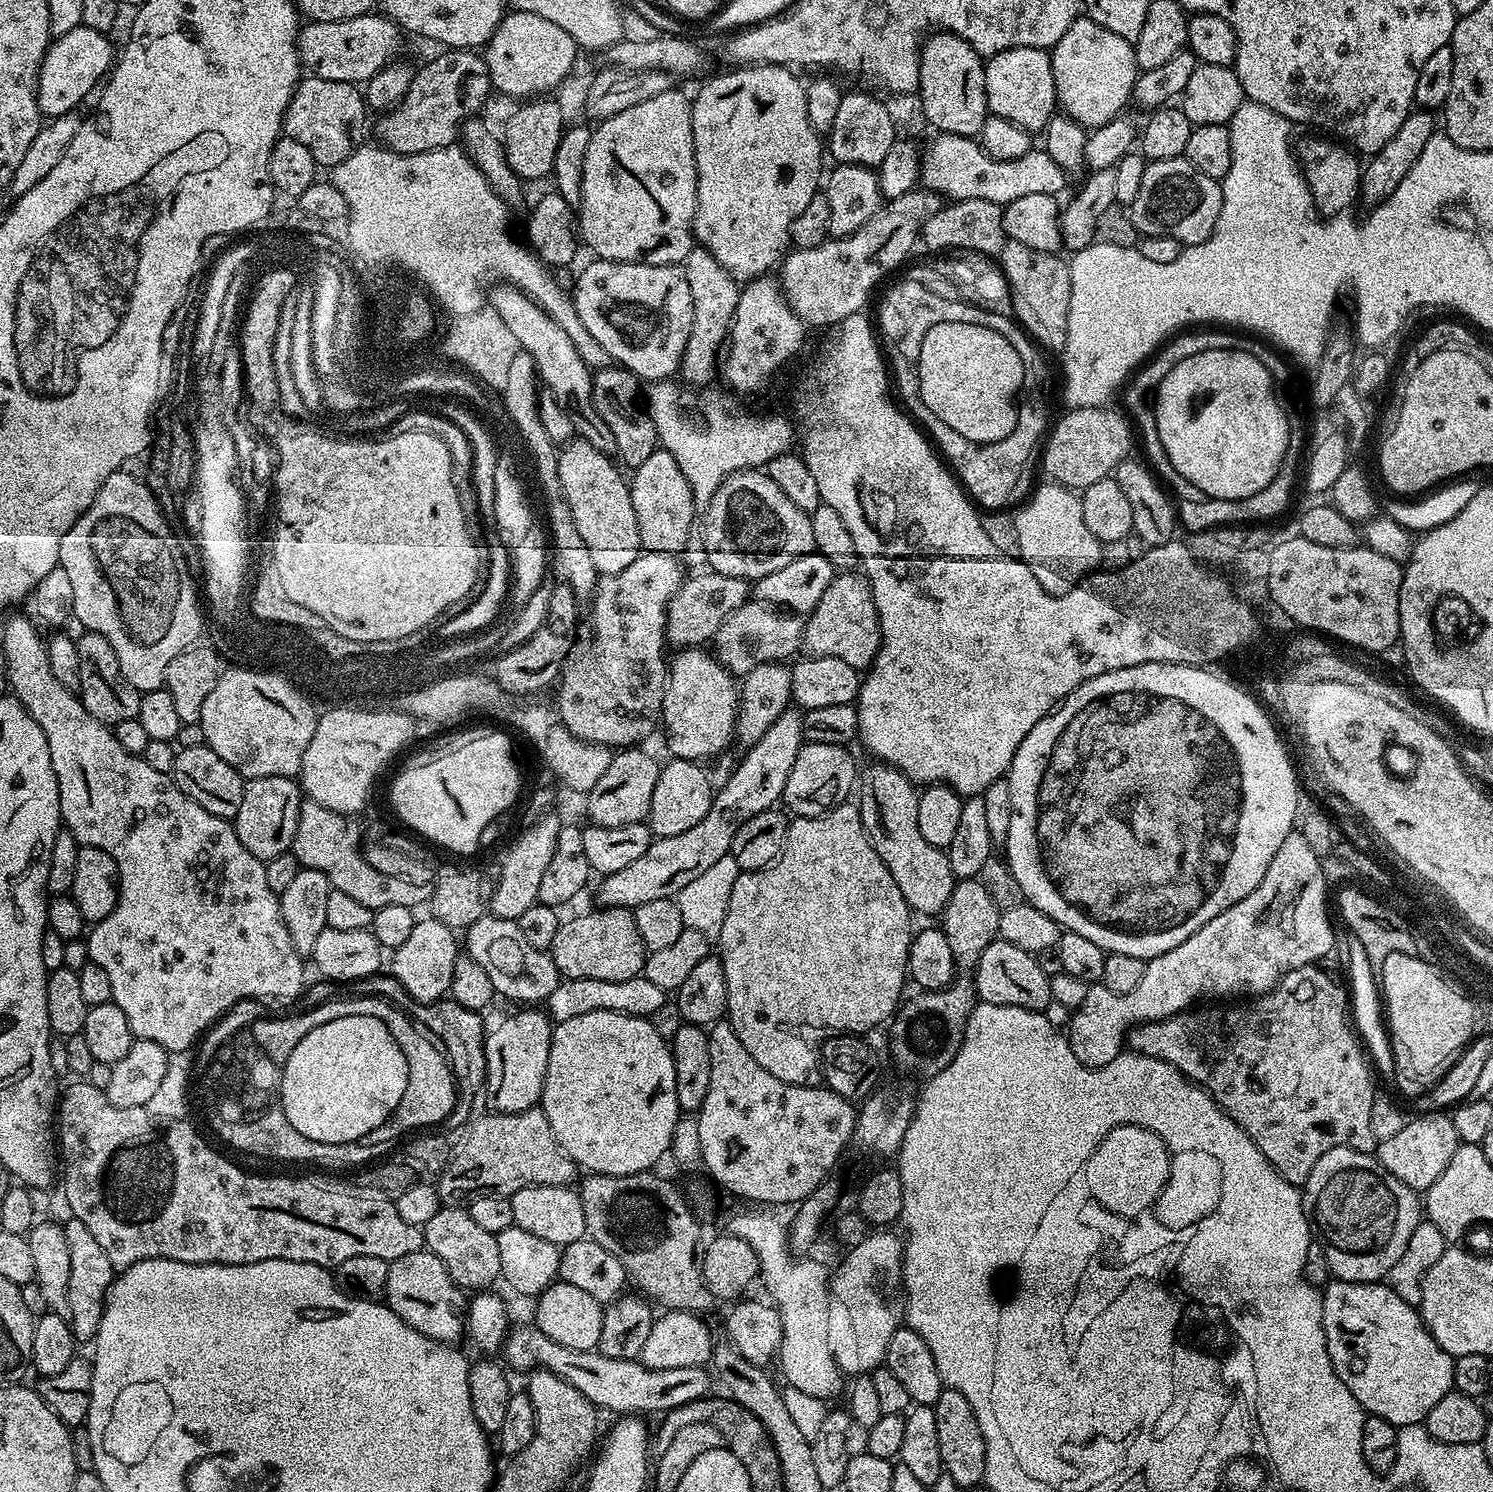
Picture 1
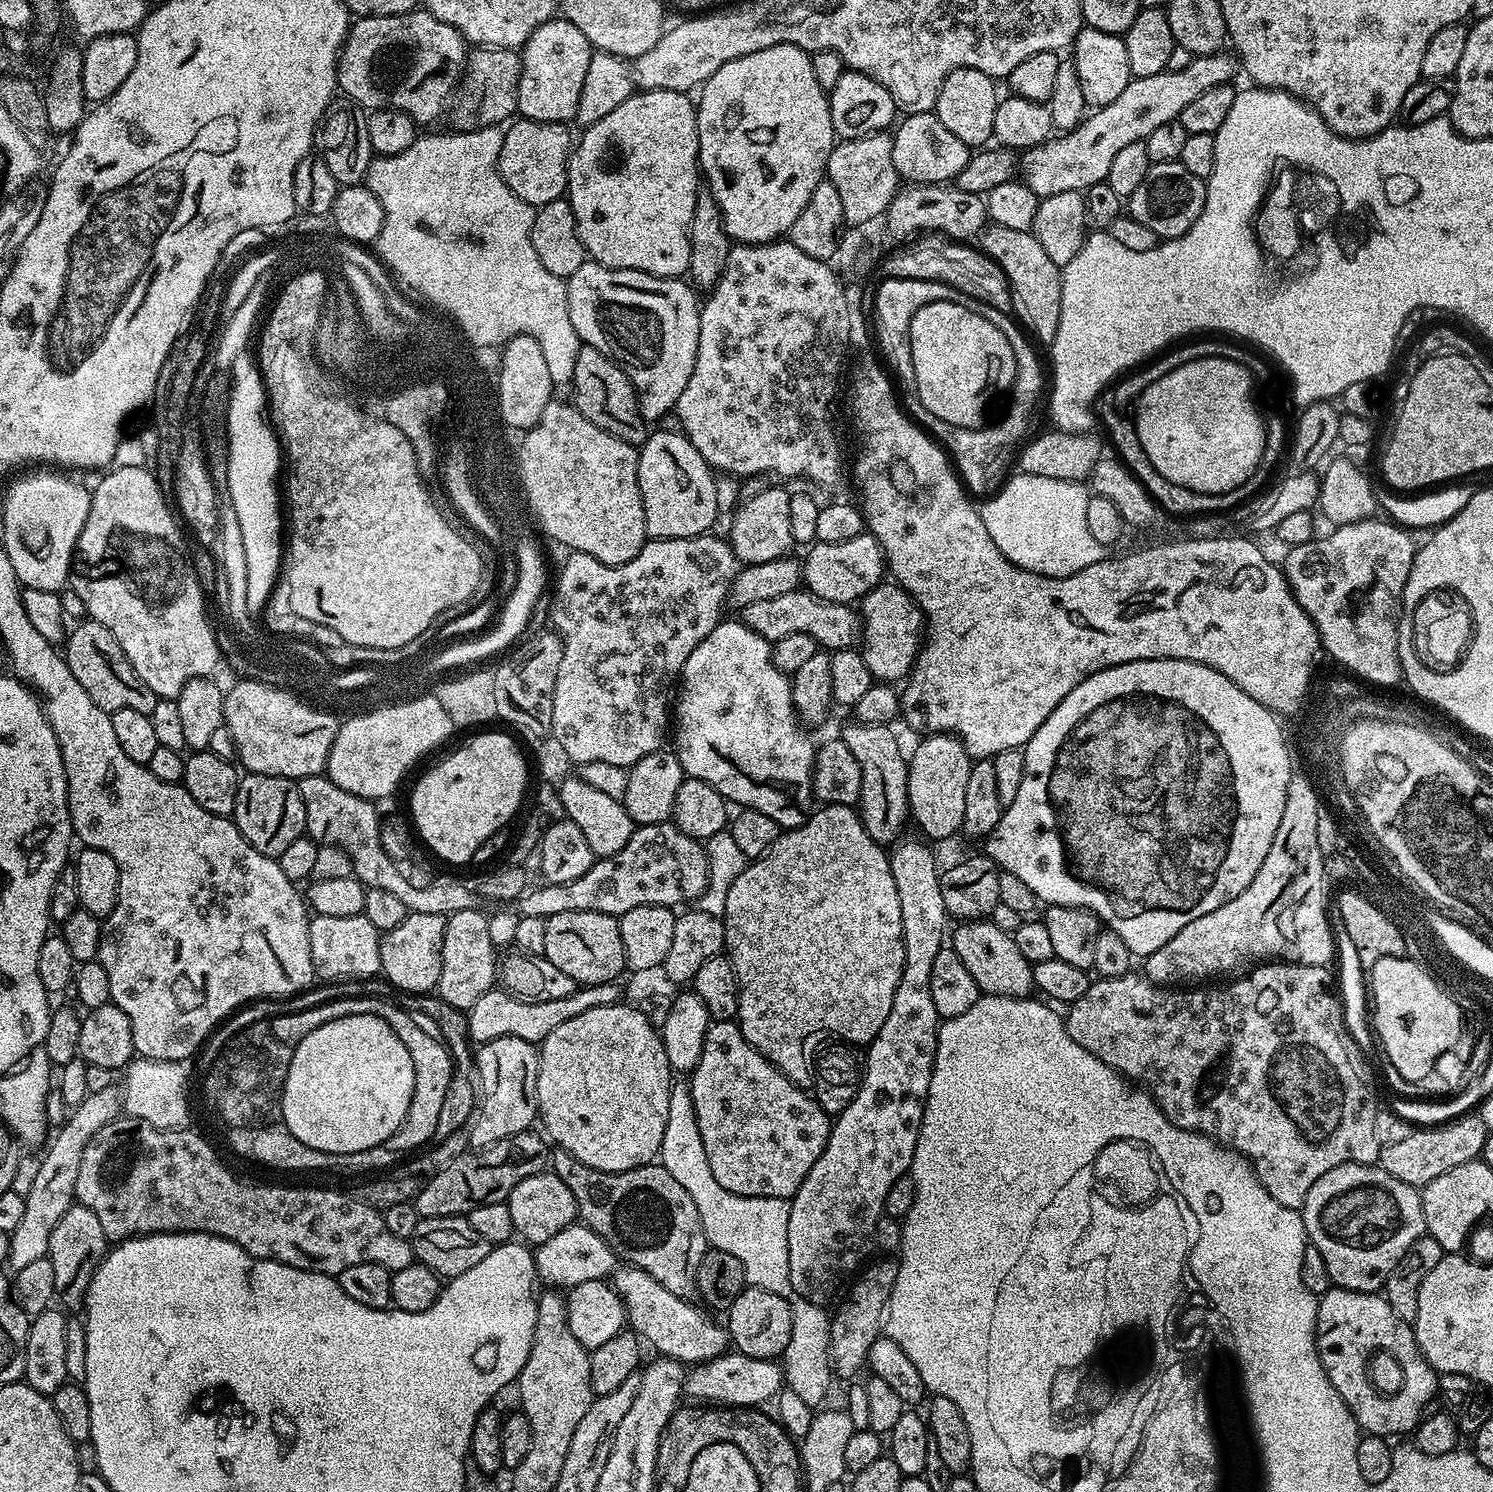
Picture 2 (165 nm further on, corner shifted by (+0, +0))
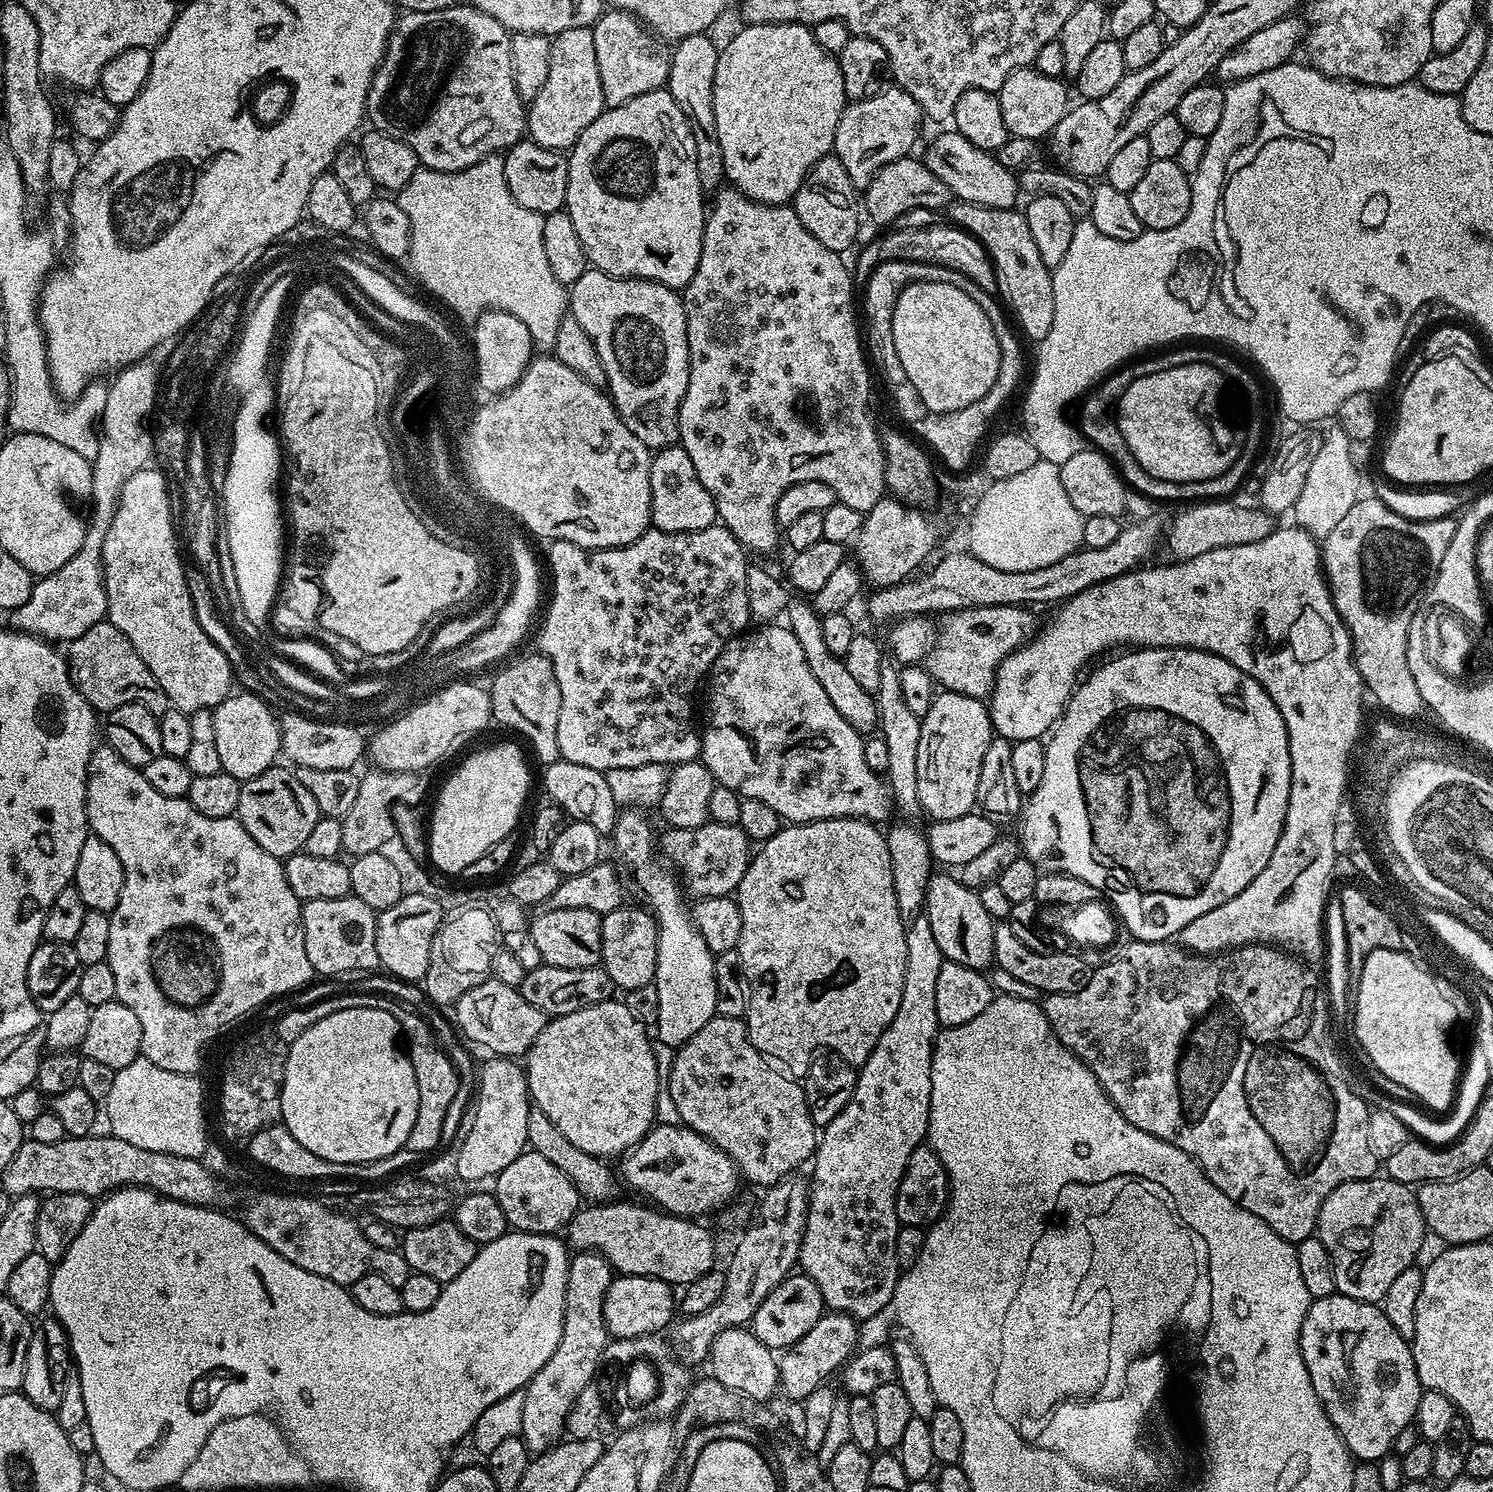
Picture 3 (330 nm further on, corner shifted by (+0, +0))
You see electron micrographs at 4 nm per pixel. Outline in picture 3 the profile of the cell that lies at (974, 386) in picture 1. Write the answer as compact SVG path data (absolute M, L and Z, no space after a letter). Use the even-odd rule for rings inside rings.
M914 281L897 295L890 339L911 385L929 413L960 411L982 398L998 378L999 344L986 313L963 290L951 289L952 312L944 312L945 284Z

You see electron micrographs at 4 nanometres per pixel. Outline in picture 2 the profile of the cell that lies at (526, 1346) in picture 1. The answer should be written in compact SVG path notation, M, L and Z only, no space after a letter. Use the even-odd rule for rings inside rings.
M735 1350L709 1360L707 1364L693 1367L686 1376L686 1392L696 1399L693 1401L711 1402L716 1406L733 1408L764 1406L768 1399L771 1401L780 1395L785 1384L783 1367L776 1360L750 1358Z

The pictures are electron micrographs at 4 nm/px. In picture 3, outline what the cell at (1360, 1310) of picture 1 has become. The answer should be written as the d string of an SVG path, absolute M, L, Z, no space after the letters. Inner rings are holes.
M1333 1294L1313 1299L1312 1305L1308 1307L1308 1313L1302 1322L1302 1330L1300 1331L1300 1353L1306 1362L1306 1370L1310 1374L1310 1382L1314 1382L1314 1394L1318 1394L1318 1398L1330 1418L1330 1422L1335 1426L1337 1434L1340 1435L1349 1452L1360 1462L1383 1461L1382 1458L1391 1450L1392 1443L1407 1430L1408 1424L1410 1428L1410 1425L1415 1421L1416 1411L1418 1410L1422 1389L1418 1378L1418 1370L1414 1366L1411 1343L1404 1340L1402 1334L1398 1334L1398 1330L1394 1330L1394 1326L1390 1326L1390 1318L1386 1318L1383 1307L1366 1300L1355 1300L1349 1296Z

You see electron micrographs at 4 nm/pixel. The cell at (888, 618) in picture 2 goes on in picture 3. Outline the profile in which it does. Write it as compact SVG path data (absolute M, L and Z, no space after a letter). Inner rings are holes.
M1003 604L957 608L947 613L922 666L945 692L987 697L992 691L992 683L996 681L998 666L1011 652L1021 647L1037 627L1035 618L1028 612L1031 611L1027 607L1018 604Z

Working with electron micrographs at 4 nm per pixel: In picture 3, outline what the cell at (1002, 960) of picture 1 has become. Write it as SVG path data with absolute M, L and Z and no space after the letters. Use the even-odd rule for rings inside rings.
M933 875L926 890L924 912L928 916L930 930L934 930L938 950L945 960L981 970L987 969L987 964L993 963L996 924L992 916L986 914L986 906L982 906L977 889L967 888L955 875Z

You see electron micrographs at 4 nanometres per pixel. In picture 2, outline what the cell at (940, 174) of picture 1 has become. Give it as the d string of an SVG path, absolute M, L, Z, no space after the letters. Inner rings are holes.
M1221 50L1211 52L1208 56L1193 56L1190 66L1182 66L1182 70L1165 70L1158 74L1150 74L1150 78L1134 78L1126 86L1126 90L1122 90L1122 94L1114 98L1114 102L1085 115L1081 124L1072 131L1050 138L1046 143L1039 144L1037 148L1027 149L1018 160L1018 172L1023 183L1027 184L1028 189L1037 198L1043 198L1050 194L1062 194L1066 190L1084 192L1096 183L1107 181L1114 157L1125 146L1130 146L1130 142L1145 140L1156 127L1163 126L1165 122L1171 120L1179 120L1182 110L1186 110L1186 106L1190 106L1194 98L1206 94L1206 90L1212 90L1214 86L1232 84L1235 81L1236 72L1238 76L1238 60L1235 55L1227 56L1226 53L1227 51Z

